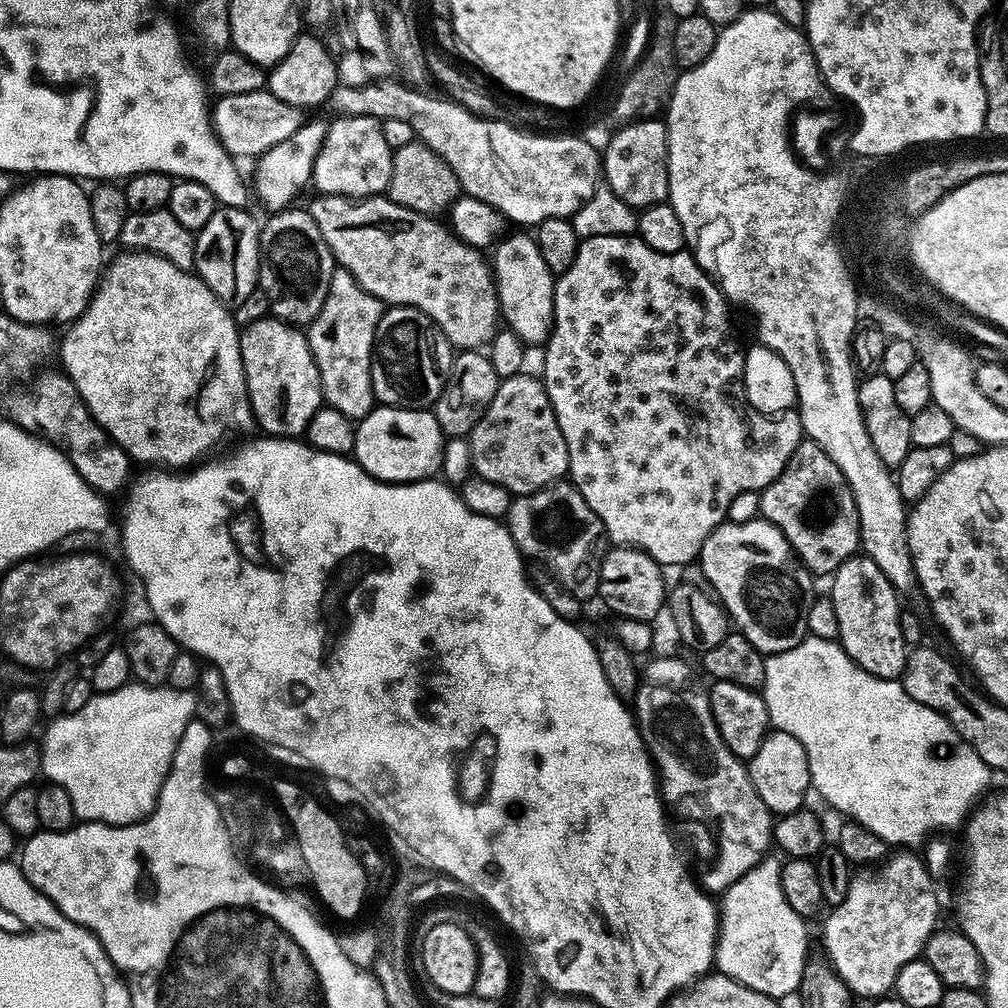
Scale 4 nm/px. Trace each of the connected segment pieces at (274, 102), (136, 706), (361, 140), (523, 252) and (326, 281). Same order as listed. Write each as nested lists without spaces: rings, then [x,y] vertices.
[[[267,90],[250,94],[230,94],[221,96],[210,108],[211,128],[221,147],[234,158],[252,156],[259,158],[270,146],[278,146],[278,142],[286,142],[290,134],[299,132],[305,123],[305,113],[299,108],[282,102],[282,98],[274,98]]]
[[[129,682],[113,692],[94,694],[90,698],[90,702],[86,702],[86,706],[82,706],[82,710],[78,710],[77,712],[64,712],[55,717],[49,723],[52,725],[44,732],[44,741],[39,741],[38,744],[40,750],[40,767],[43,775],[45,777],[48,775],[47,779],[51,783],[62,786],[62,790],[66,790],[66,794],[70,794],[70,802],[74,802],[77,821],[91,822],[93,824],[137,824],[138,821],[144,820],[154,810],[156,799],[162,790],[166,774],[172,765],[174,750],[178,746],[178,742],[182,738],[186,726],[196,715],[197,693],[195,691],[187,692],[186,690],[178,690],[177,688],[167,686],[153,686],[151,684]]]
[[[340,116],[336,118],[323,133],[322,150],[318,150],[318,158],[314,162],[311,183],[316,184],[315,191],[326,196],[350,196],[363,198],[387,193],[388,183],[392,177],[393,145],[388,145],[384,137],[385,125],[369,116]]]
[[[516,230],[513,236],[505,235],[491,249],[490,267],[492,277],[496,280],[496,297],[503,323],[514,334],[518,334],[525,345],[543,346],[548,343],[554,322],[554,275],[547,268],[535,239],[531,235],[523,236],[520,232],[523,231]]]
[[[289,207],[287,210],[276,210],[268,221],[263,221],[260,230],[260,274],[259,291],[266,292],[270,301],[270,312],[275,319],[285,320],[287,324],[307,326],[322,310],[322,302],[326,302],[326,294],[330,290],[332,271],[338,267],[332,256],[330,246],[322,238],[322,230],[314,222],[314,218],[303,207]]]

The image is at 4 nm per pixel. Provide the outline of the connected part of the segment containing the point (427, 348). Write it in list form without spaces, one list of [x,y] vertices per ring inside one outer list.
[[[389,307],[376,327],[376,346],[372,353],[372,392],[381,405],[390,408],[431,409],[442,394],[444,383],[448,381],[453,359],[452,345],[425,312],[417,308]]]

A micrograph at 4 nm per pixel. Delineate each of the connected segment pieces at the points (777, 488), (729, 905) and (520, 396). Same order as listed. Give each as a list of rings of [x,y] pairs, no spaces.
[[[807,438],[790,454],[790,462],[760,492],[760,516],[772,523],[790,542],[801,564],[817,577],[827,577],[837,566],[857,555],[860,527],[854,494],[838,466]]]
[[[765,858],[757,864],[738,882],[731,884],[722,893],[722,903],[718,908],[720,927],[716,937],[716,958],[715,967],[719,975],[734,978],[737,984],[750,986],[750,990],[758,990],[758,994],[771,996],[773,1000],[783,1001],[783,996],[799,993],[804,965],[809,959],[808,956],[808,928],[805,917],[799,916],[786,902],[786,894],[782,888],[782,864],[778,859]]]
[[[528,375],[501,379],[494,402],[470,434],[475,475],[498,482],[513,497],[534,494],[568,476],[566,438],[562,438],[554,406],[550,406],[543,383]]]

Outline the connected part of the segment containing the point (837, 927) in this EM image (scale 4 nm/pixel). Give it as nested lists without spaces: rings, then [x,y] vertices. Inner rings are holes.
[[[916,854],[896,855],[900,856],[892,856],[877,876],[857,875],[844,901],[823,917],[827,963],[856,998],[889,995],[896,987],[898,970],[906,962],[921,959],[926,942],[938,928],[938,884],[928,873],[928,865]]]

